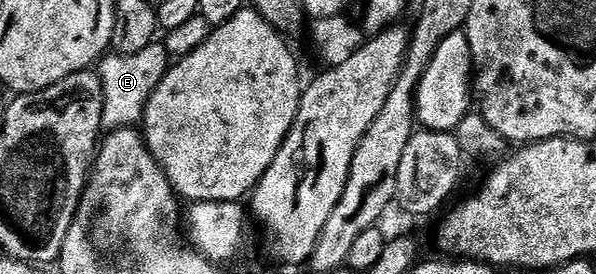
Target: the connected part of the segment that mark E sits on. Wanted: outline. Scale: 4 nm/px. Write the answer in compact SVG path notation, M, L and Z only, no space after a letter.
M162 41L148 45L148 49L140 49L140 53L107 54L97 68L104 89L103 128L107 132L112 132L117 131L119 127L134 127L141 124L147 101L152 97L152 93L158 88L171 66L172 57L166 52L165 42Z

